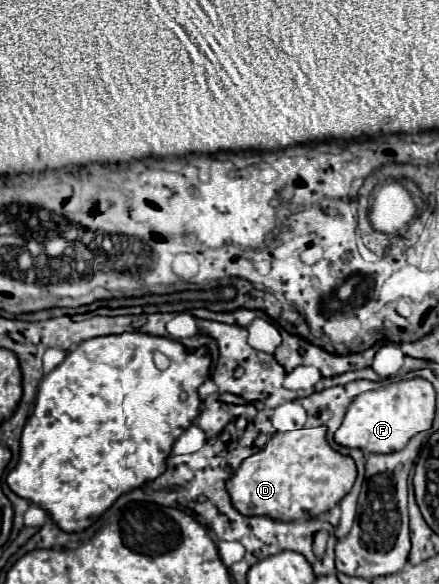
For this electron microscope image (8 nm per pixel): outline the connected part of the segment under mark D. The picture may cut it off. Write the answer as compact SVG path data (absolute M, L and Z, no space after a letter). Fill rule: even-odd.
M325 426L275 432L267 446L241 462L227 480L233 506L245 516L269 516L275 520L309 520L327 512L351 490L357 470L351 456L343 456L327 444Z

